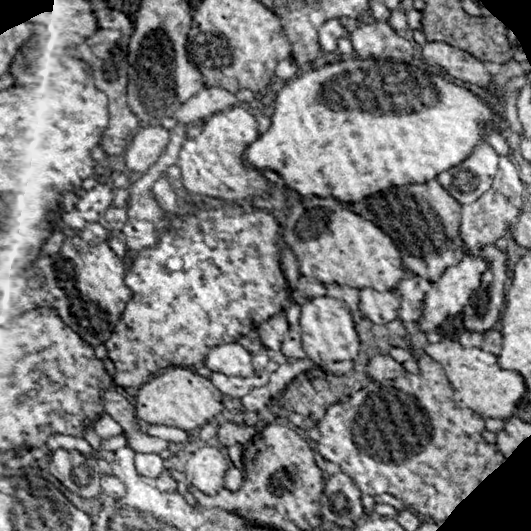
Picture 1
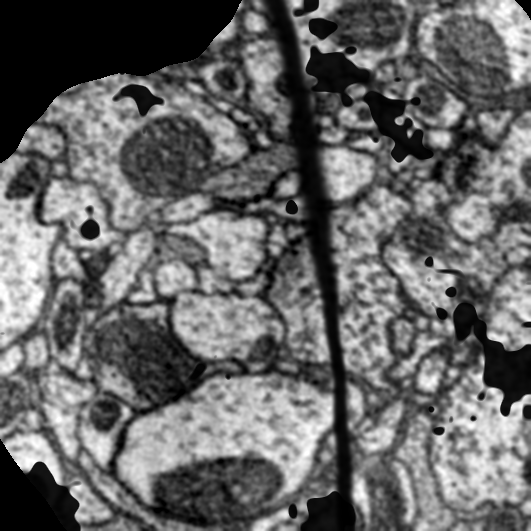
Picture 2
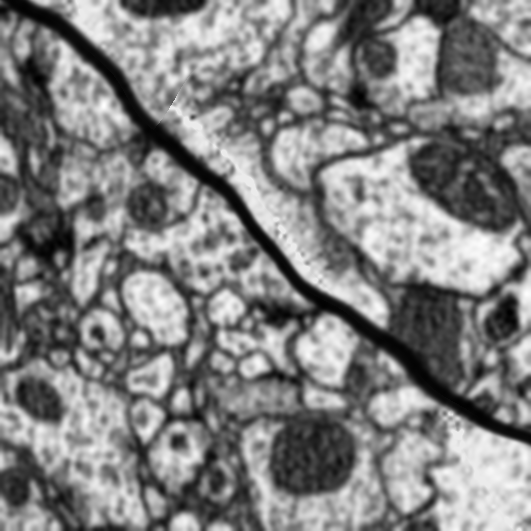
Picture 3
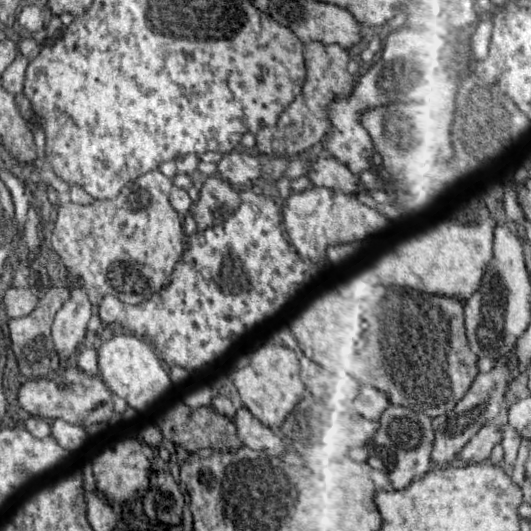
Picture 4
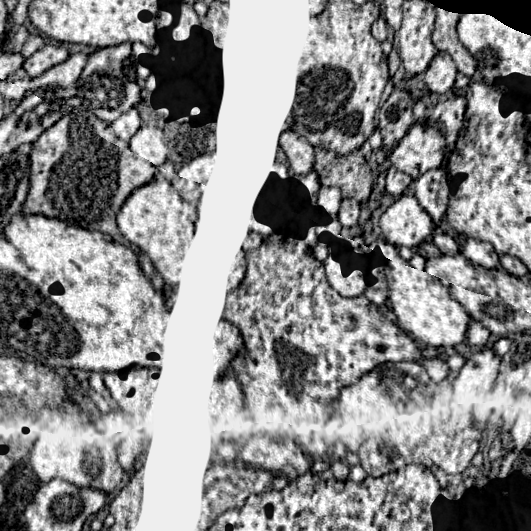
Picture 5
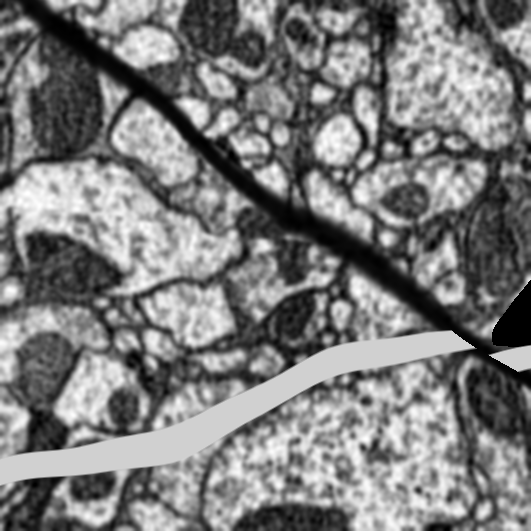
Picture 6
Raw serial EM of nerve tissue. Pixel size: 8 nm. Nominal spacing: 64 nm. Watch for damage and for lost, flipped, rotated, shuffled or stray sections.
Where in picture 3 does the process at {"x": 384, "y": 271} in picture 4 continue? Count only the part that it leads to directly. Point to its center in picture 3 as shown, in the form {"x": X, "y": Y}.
{"x": 426, "y": 208}

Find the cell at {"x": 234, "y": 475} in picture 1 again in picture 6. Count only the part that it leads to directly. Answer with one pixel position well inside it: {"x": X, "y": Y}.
{"x": 366, "y": 105}

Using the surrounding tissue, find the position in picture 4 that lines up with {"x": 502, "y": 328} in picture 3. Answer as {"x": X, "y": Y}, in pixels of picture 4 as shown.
{"x": 490, "y": 342}

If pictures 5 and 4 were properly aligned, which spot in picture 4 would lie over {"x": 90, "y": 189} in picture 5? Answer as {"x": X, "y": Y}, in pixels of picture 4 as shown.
{"x": 408, "y": 332}

